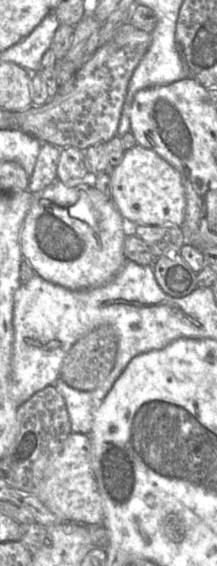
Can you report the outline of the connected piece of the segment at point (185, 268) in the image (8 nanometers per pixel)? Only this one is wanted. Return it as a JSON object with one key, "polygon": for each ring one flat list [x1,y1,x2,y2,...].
{"polygon":[[179,252,157,258,152,267,160,288,172,297,185,297,198,287,197,273]]}

